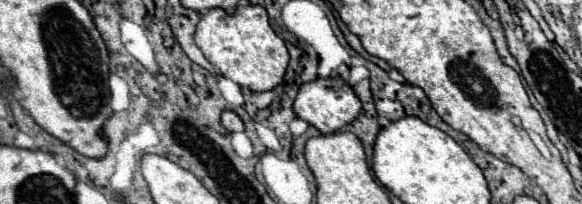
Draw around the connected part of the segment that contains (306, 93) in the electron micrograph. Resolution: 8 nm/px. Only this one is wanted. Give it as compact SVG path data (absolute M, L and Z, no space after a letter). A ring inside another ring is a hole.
M341 76L317 78L313 82L301 84L293 110L299 118L303 118L311 126L315 126L321 134L329 134L329 132L341 130L345 124L353 122L361 114L361 100L355 94L355 90L351 88L351 84L347 80L343 80Z

